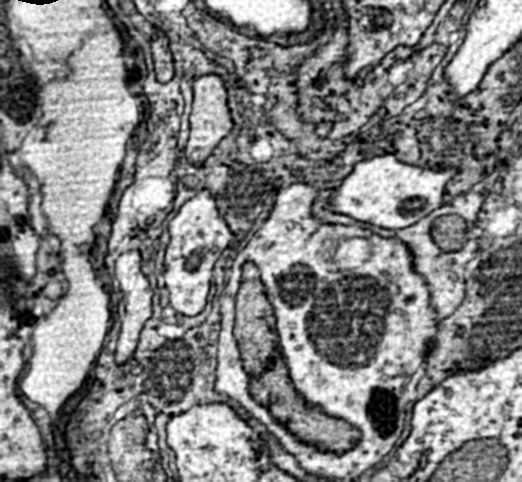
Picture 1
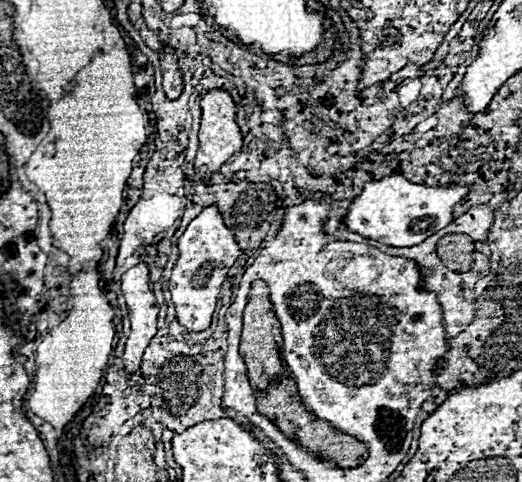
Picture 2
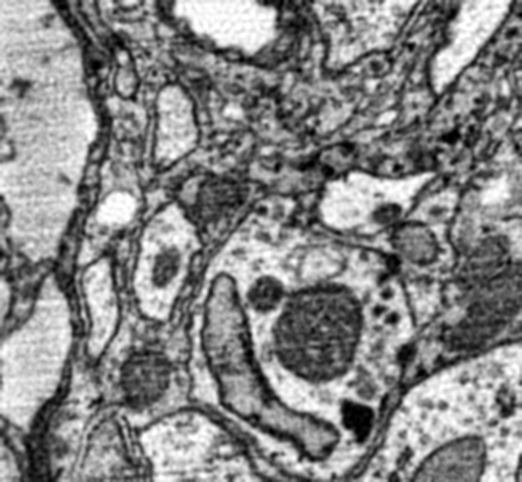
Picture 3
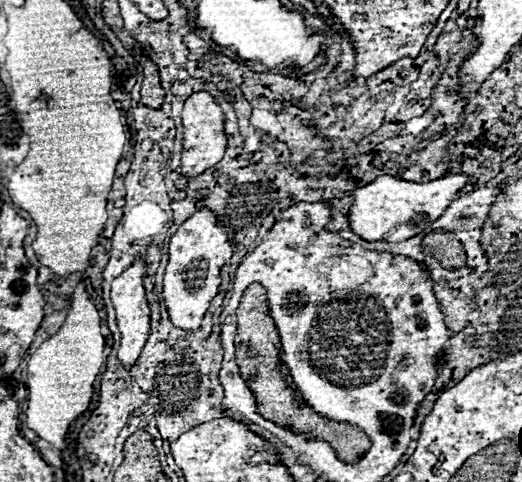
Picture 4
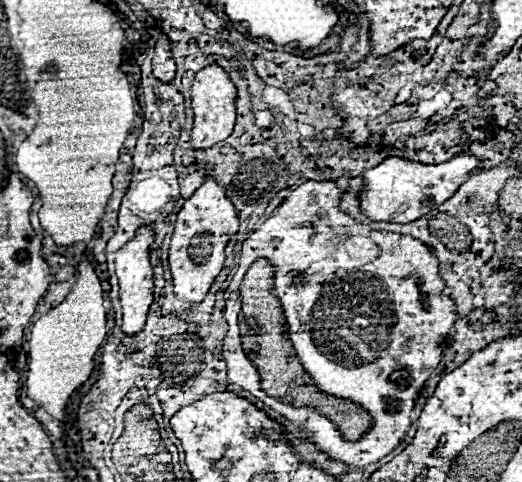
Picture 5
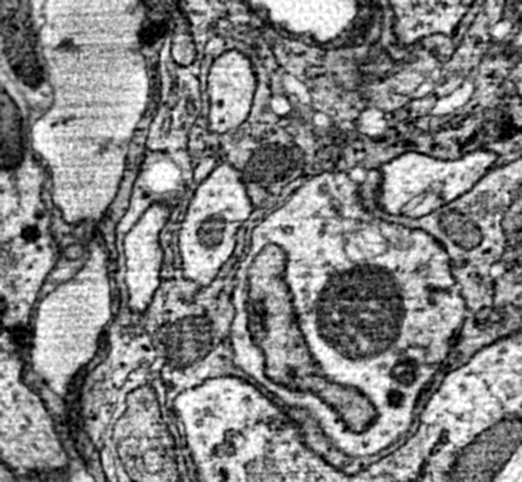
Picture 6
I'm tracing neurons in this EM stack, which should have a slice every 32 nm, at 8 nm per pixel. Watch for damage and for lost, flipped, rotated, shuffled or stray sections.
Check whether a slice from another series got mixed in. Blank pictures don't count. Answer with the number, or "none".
none

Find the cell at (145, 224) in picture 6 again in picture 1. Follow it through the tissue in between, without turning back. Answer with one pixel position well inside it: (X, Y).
(139, 297)

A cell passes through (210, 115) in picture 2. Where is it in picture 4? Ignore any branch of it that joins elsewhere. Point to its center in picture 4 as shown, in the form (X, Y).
(204, 144)

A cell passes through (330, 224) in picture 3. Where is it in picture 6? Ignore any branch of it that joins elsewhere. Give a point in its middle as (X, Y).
(439, 181)

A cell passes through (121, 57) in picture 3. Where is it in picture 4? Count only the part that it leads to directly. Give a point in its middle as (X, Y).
(152, 93)

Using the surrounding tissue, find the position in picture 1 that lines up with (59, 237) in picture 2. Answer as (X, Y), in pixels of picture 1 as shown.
(52, 221)

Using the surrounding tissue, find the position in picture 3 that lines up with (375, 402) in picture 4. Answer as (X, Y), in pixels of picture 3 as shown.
(344, 395)

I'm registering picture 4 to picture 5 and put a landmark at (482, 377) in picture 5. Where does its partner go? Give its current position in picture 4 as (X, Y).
(481, 393)

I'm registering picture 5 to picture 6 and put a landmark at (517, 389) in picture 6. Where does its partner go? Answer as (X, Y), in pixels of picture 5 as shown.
(514, 389)

